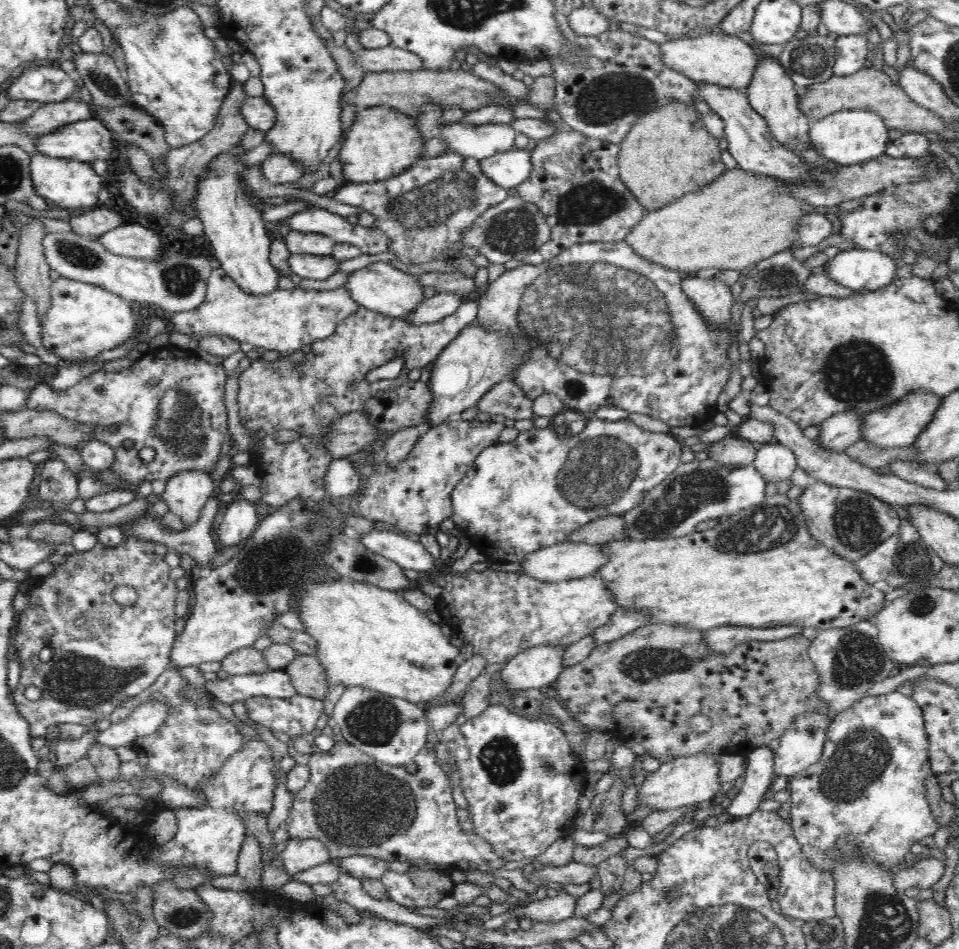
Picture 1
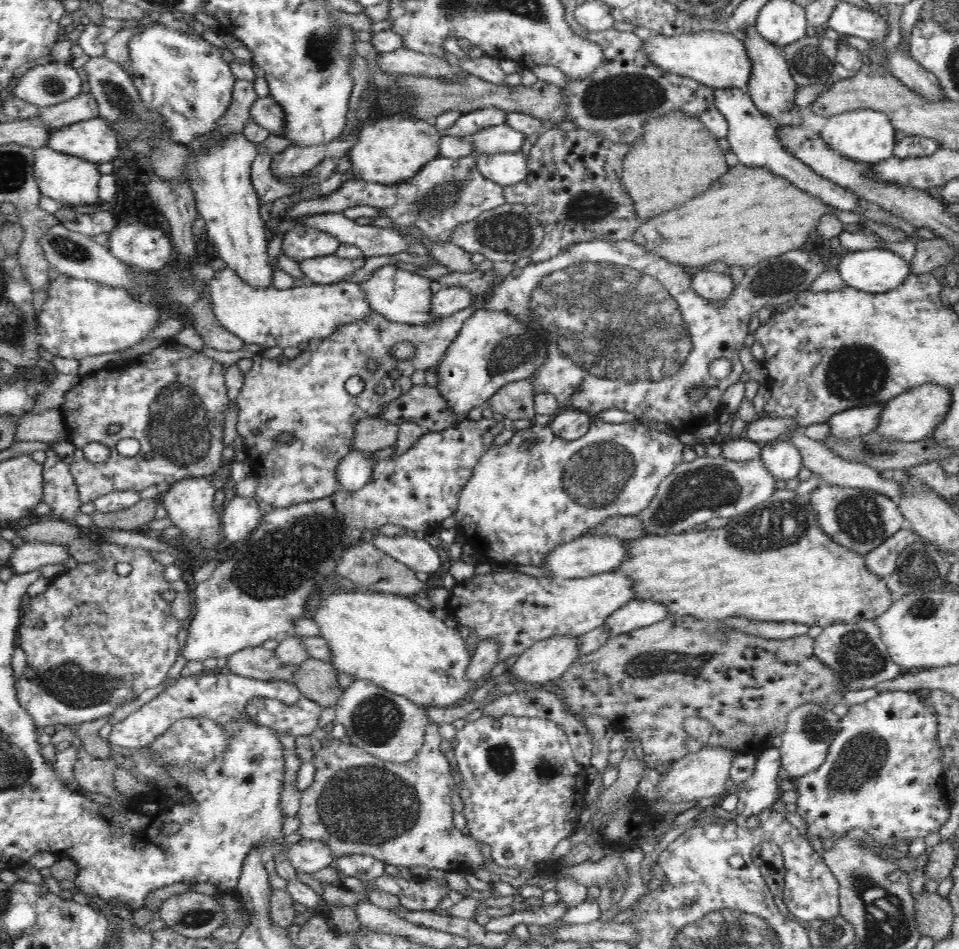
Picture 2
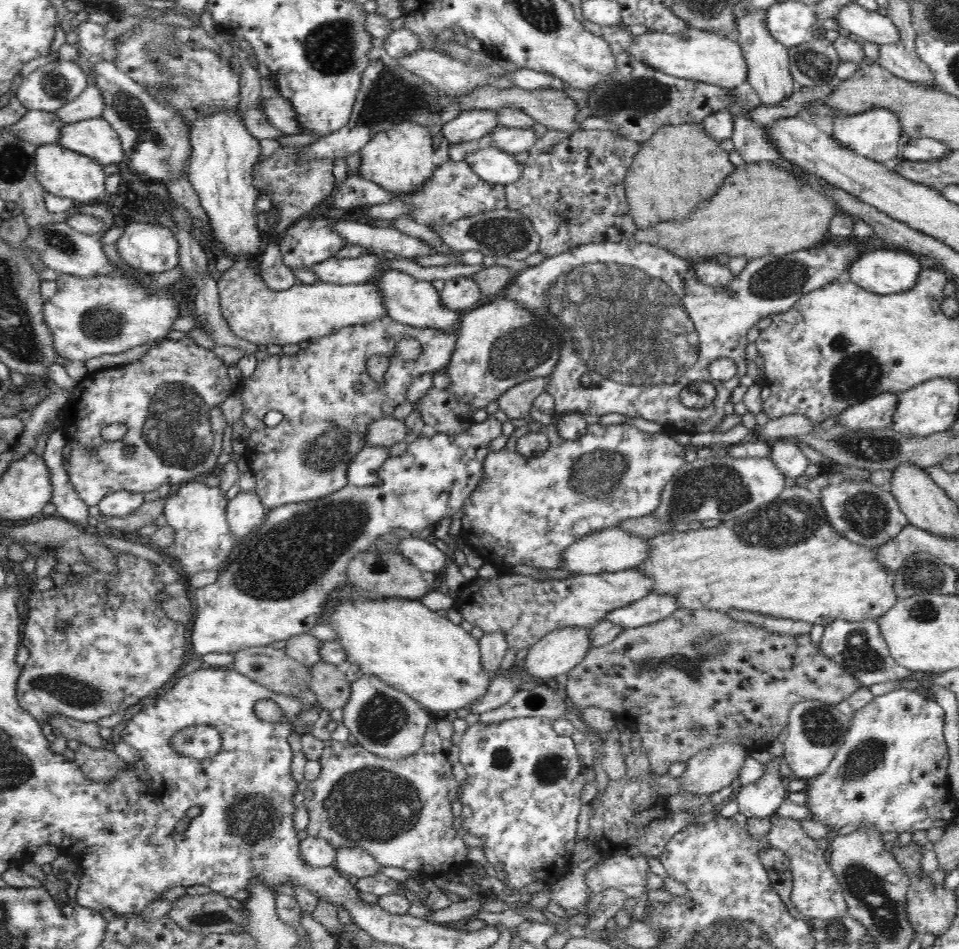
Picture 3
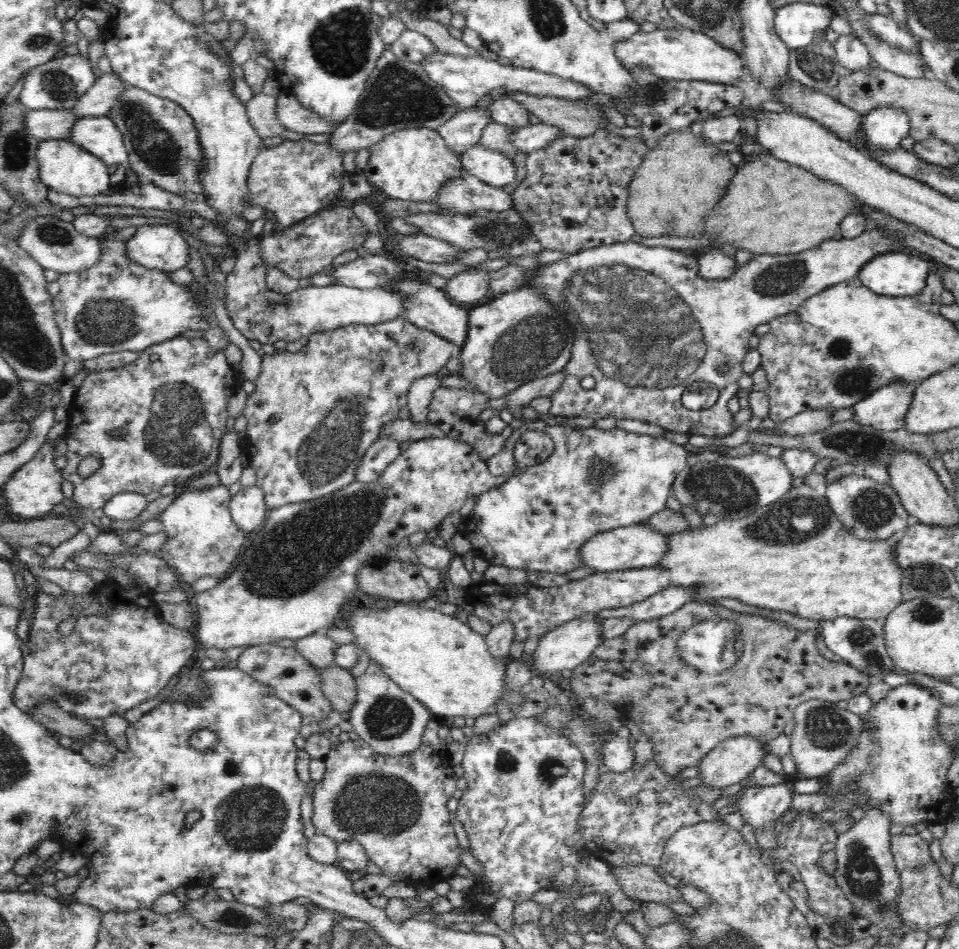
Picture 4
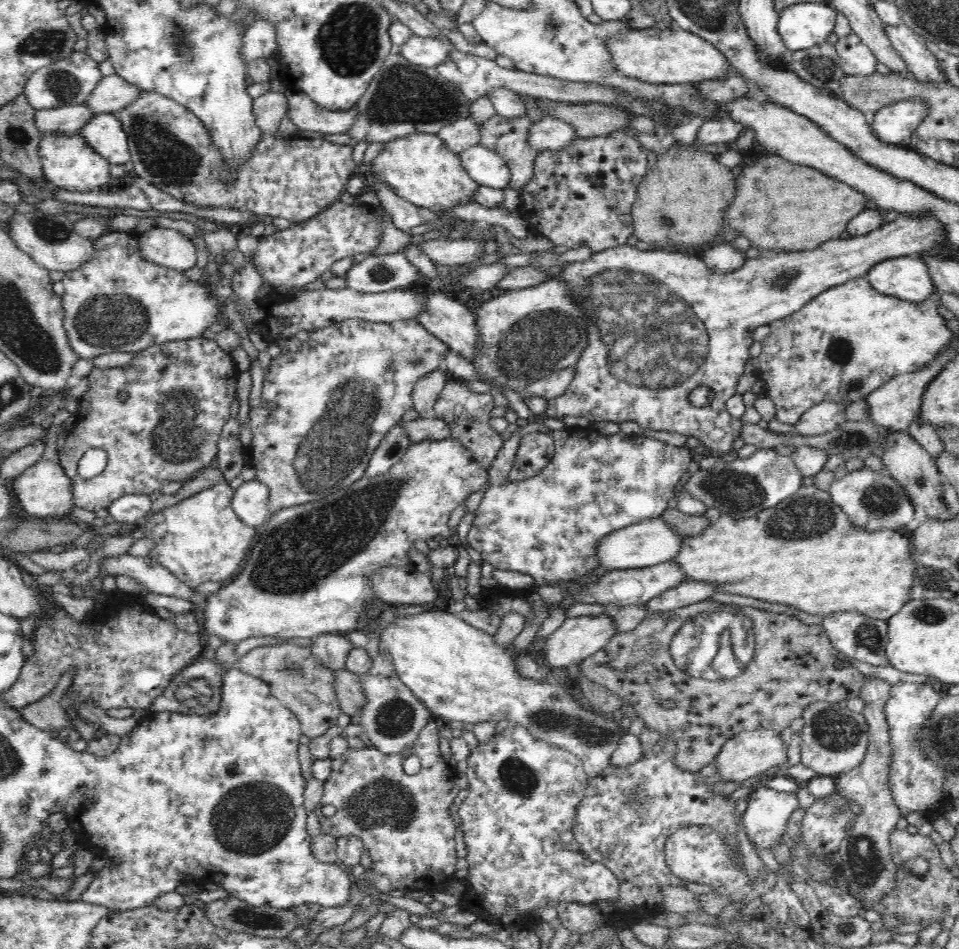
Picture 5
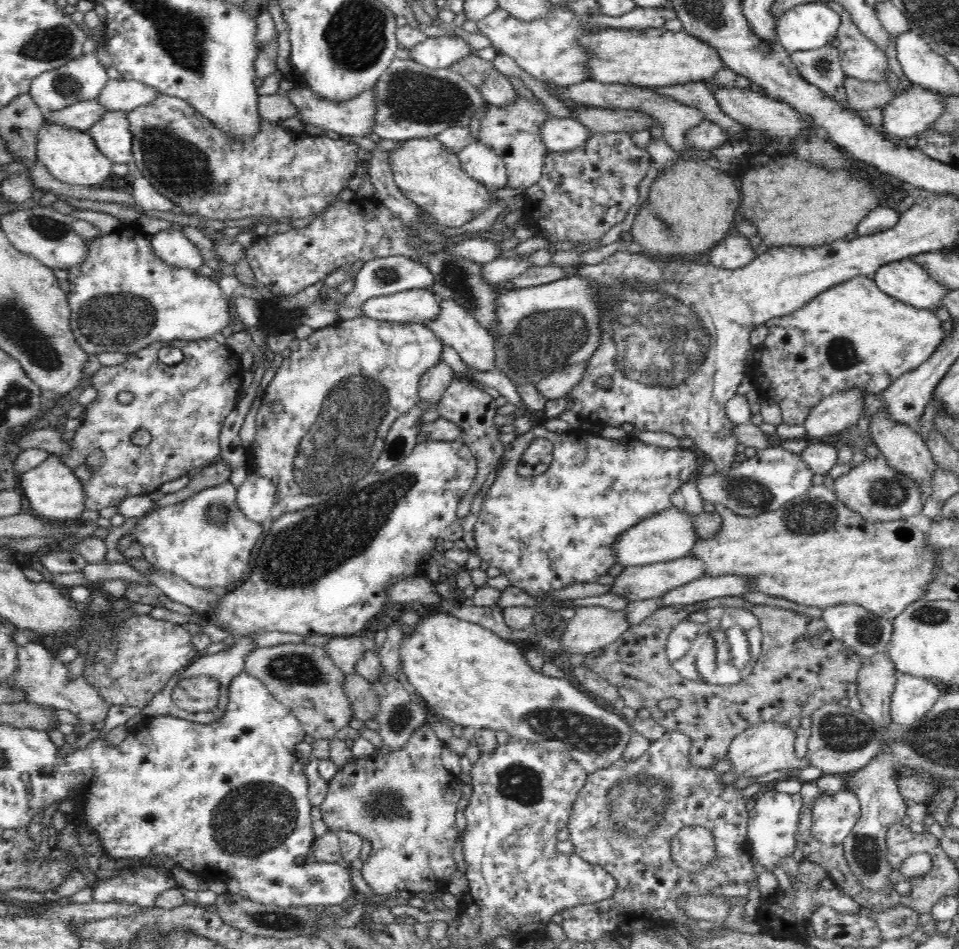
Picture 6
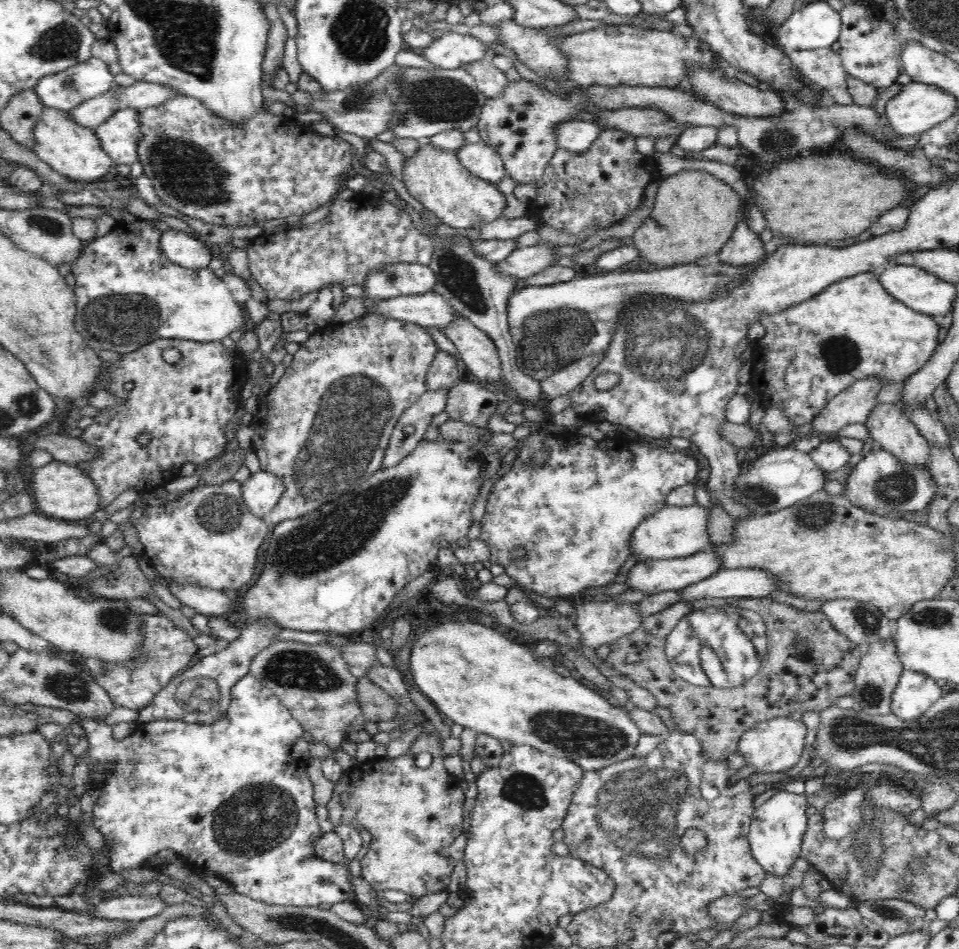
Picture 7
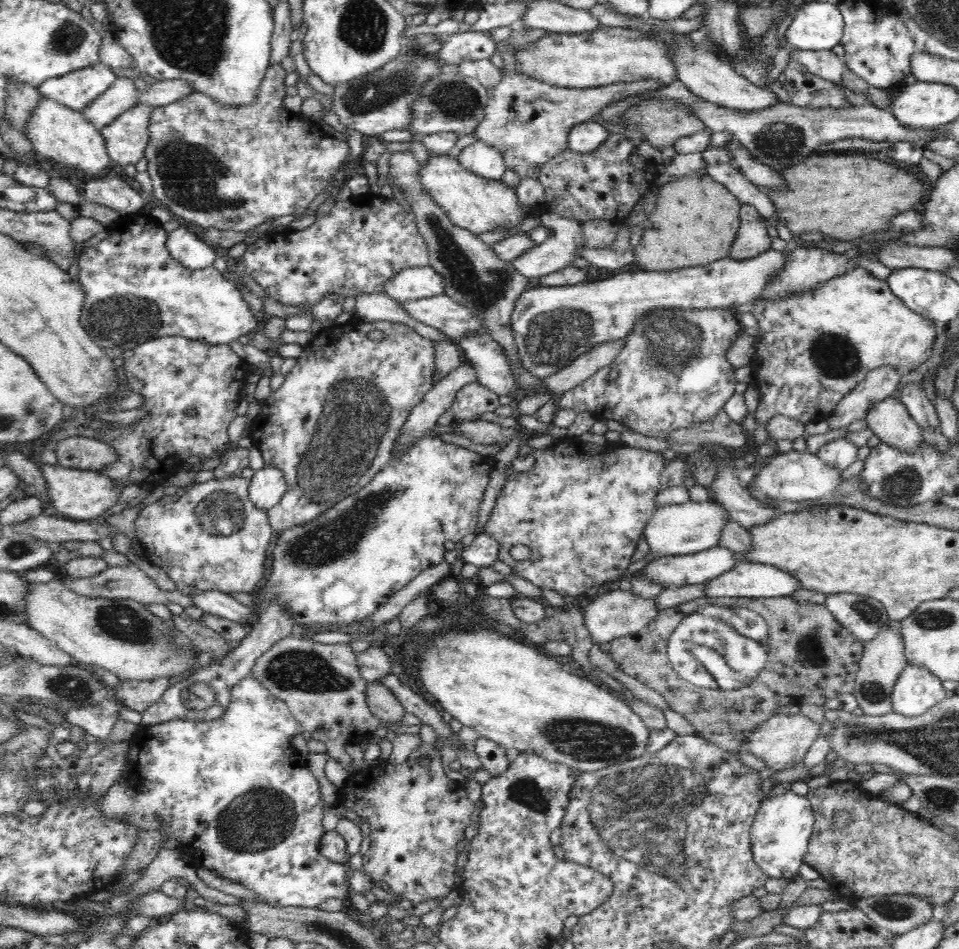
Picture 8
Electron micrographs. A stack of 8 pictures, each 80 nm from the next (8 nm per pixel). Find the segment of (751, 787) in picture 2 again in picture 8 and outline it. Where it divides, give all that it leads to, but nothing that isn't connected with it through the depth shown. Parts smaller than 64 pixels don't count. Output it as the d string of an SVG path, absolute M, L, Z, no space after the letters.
M787 791L762 802L750 830L753 859L766 876L791 880L798 875L815 823L814 811L807 797Z

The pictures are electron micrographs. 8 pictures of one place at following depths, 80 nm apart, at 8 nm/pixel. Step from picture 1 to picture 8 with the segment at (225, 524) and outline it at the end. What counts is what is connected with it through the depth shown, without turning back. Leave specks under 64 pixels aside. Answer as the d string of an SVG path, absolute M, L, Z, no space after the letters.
M266 466L262 470L256 471L250 480L248 497L254 507L268 512L280 503L287 489L288 484L284 473L276 466Z

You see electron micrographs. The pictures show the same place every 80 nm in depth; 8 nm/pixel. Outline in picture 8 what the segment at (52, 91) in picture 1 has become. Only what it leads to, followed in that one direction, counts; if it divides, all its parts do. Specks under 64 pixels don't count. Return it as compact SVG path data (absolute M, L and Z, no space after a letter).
M100 61L64 76L46 79L37 89L44 98L81 111L91 100L106 92L116 77L112 69Z

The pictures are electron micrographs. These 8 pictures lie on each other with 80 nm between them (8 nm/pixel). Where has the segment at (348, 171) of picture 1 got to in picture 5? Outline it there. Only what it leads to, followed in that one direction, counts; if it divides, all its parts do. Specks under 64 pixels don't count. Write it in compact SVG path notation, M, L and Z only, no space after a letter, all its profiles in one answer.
M415 132L410 136L388 141L381 152L373 158L370 166L363 172L385 182L395 190L397 196L401 196L404 200L408 200L416 206L426 207L430 211L434 211L440 219L446 221L446 224L444 224L444 228L434 229L420 235L410 235L407 231L403 232L396 228L392 216L381 206L375 190L370 189L365 191L361 195L357 195L356 200L362 205L368 204L372 206L376 213L380 215L382 220L382 237L380 244L371 252L360 252L360 254L354 255L353 266L354 264L360 264L369 255L400 252L410 241L420 243L426 240L438 239L439 237L447 238L453 230L452 225L460 218L454 215L449 216L444 213L444 210L452 208L452 206L457 204L470 203L469 200L473 192L480 185L466 172L460 157L446 147L444 141L437 134L427 134L426 132Z

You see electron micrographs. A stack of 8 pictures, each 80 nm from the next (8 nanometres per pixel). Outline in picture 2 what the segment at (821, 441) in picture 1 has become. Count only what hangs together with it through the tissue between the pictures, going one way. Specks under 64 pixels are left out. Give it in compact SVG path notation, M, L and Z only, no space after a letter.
M880 402L878 405L860 406L833 414L827 422L829 434L850 440L874 431L885 404Z

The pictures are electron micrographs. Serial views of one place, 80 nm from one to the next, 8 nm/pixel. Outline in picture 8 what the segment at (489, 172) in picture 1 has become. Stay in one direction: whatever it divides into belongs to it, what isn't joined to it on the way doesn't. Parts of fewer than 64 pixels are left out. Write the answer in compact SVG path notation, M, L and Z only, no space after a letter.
M476 141L461 150L458 162L475 175L500 180L507 166L503 156L484 141Z

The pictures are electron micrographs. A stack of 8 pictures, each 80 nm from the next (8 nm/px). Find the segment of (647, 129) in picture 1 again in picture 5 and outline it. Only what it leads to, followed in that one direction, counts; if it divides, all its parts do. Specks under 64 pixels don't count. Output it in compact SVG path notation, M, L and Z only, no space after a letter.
M667 141L667 152L657 156L653 168L647 168L646 174L637 184L637 197L631 206L632 226L638 240L656 243L655 248L676 250L680 248L707 247L708 240L714 240L723 222L722 210L734 200L735 177L737 170L720 163L716 154L700 150L697 146L681 141Z

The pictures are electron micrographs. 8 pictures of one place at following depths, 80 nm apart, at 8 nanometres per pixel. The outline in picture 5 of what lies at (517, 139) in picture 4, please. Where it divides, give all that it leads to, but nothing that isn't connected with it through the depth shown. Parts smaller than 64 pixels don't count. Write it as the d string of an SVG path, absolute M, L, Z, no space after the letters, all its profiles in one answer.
M548 116L543 117L540 122L532 124L530 132L528 132L529 146L540 151L560 150L576 138L578 138L578 133L574 131L574 127Z

